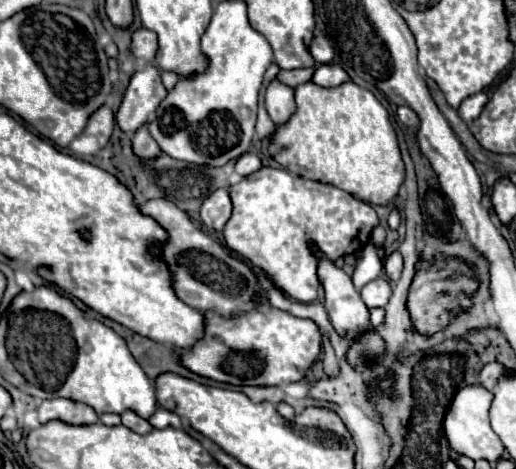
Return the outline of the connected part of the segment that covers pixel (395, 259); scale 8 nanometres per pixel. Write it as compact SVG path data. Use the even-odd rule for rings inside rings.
M394 251L384 259L384 271L386 271L390 281L400 279L400 273L402 273L402 255L400 255L400 251Z

